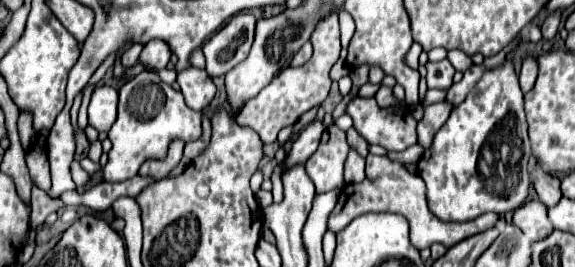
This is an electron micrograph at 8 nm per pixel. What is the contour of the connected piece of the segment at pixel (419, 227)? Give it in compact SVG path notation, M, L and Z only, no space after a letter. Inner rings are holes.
M368 155L366 157L366 179L360 183L350 183L340 191L338 203L334 211L328 215L328 231L338 233L344 229L354 217L372 213L372 211L392 211L392 213L402 213L408 223L410 223L410 241L416 249L426 249L432 243L442 243L446 247L452 247L460 243L462 239L482 233L496 225L498 215L494 213L484 213L472 221L464 223L444 223L436 215L430 213L428 203L426 203L426 185L424 181L416 175L406 171L404 165L398 161L390 161L388 157L378 157L378 155Z

